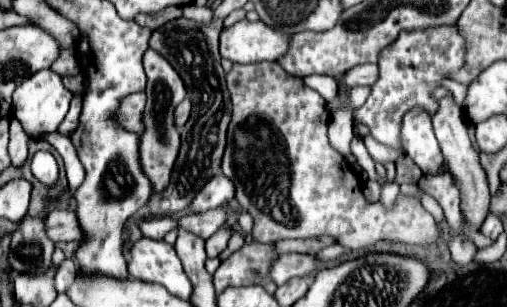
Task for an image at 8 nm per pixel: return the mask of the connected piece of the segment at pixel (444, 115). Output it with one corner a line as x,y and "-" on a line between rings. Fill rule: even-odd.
447,94
445,98
439,100
439,108
435,110
435,116
431,116
431,120
433,120
433,130
435,130
435,136
441,146
441,152
449,166
449,174
461,192
461,212
467,220
467,224
471,224
473,228
479,230
483,220
489,214
491,192
489,192
489,184
487,184
487,174
479,162
479,152
473,148
473,144
469,140
463,108
455,102
453,94

